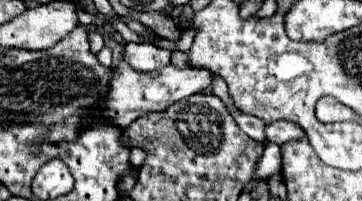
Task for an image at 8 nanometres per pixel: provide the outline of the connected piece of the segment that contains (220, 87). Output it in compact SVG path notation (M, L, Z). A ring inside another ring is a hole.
M215 77L213 93L215 93L223 103L231 103L231 105L233 105L233 101L231 101L231 97L229 97L229 93L227 93L227 83L225 83L221 77Z

